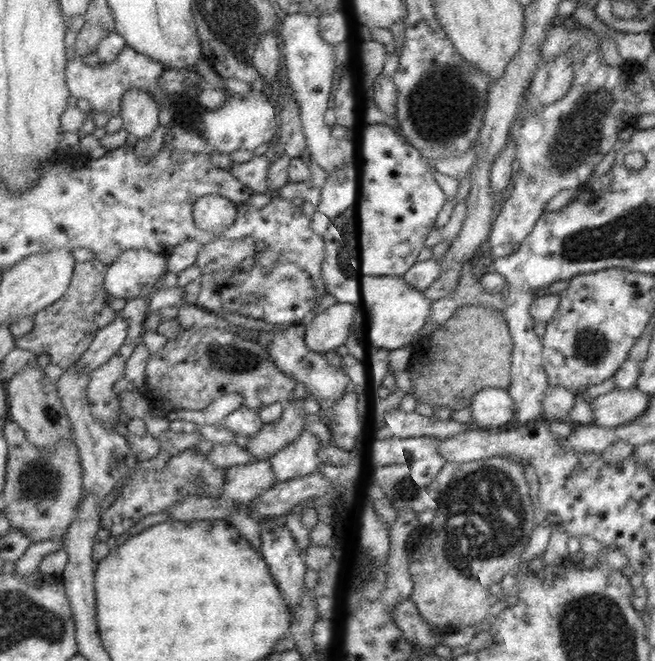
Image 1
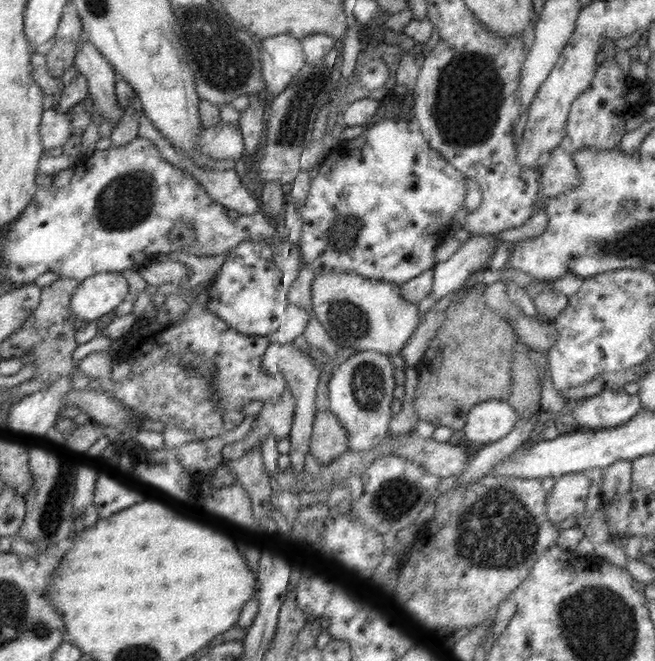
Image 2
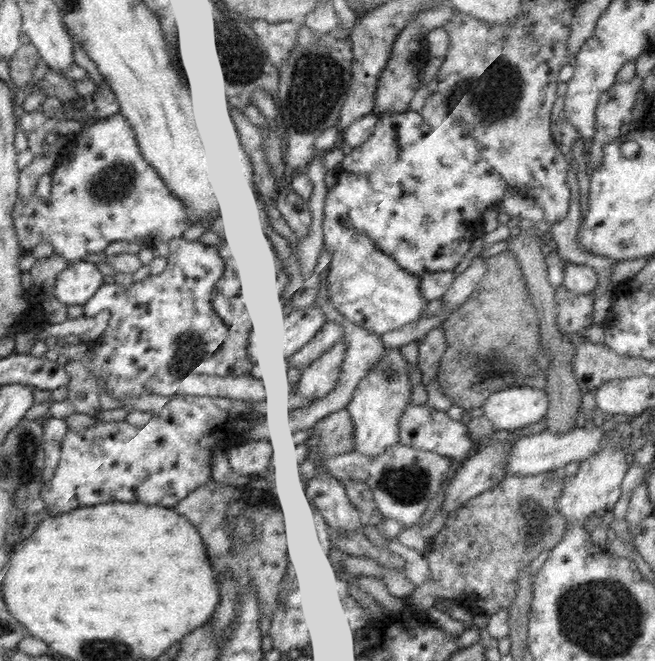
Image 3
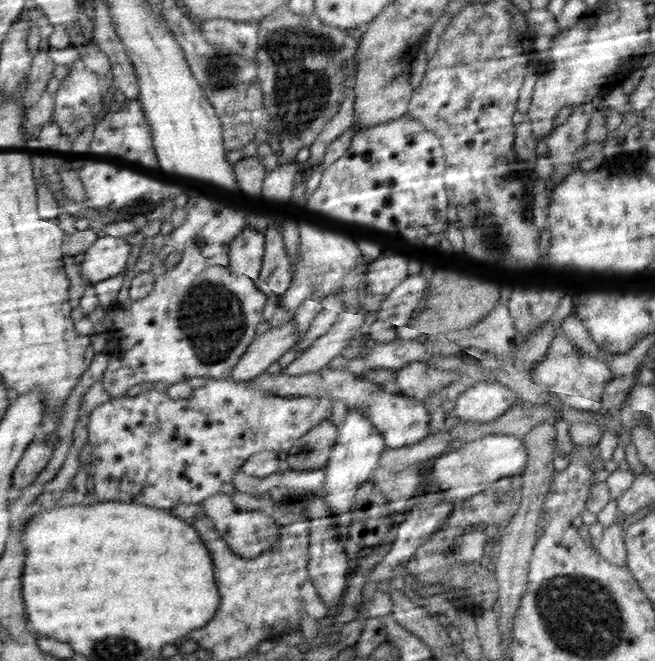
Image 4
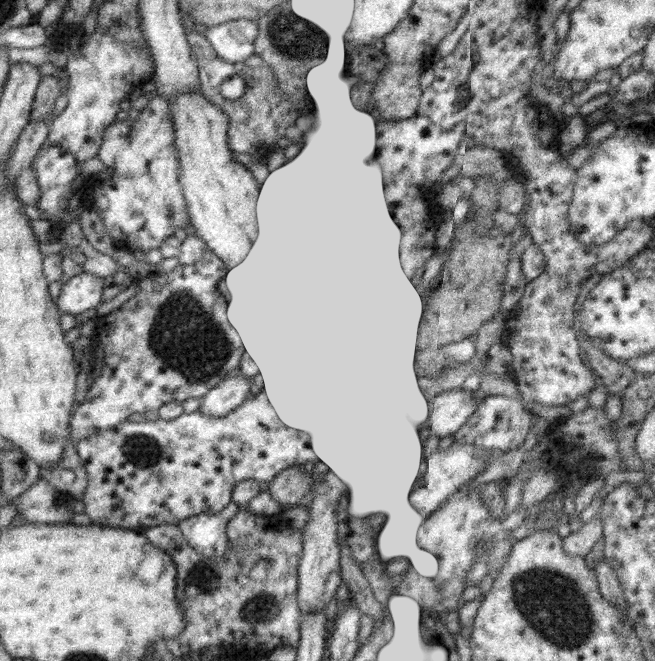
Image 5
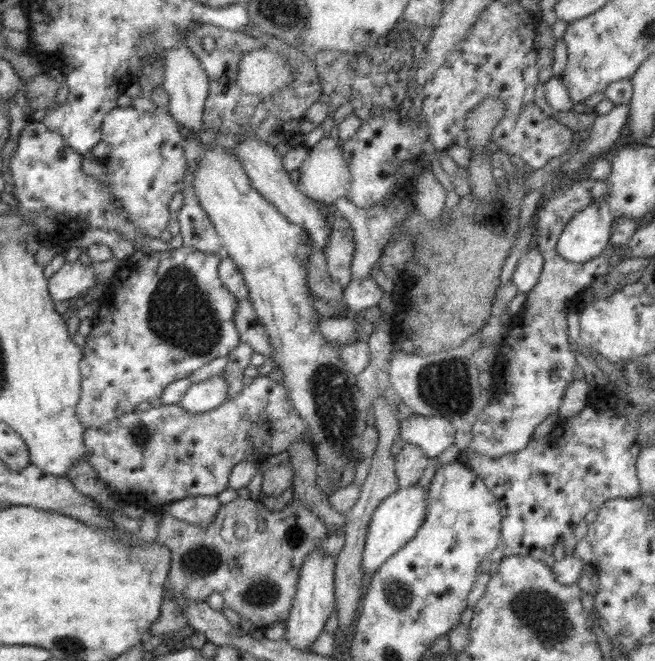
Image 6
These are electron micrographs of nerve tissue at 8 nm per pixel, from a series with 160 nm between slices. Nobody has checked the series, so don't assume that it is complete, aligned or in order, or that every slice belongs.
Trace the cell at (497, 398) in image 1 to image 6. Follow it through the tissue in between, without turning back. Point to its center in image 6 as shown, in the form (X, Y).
(432, 435)

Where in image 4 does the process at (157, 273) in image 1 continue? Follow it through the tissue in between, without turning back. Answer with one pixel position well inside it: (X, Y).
(106, 257)

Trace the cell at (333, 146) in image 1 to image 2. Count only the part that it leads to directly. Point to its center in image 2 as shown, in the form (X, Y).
(281, 57)

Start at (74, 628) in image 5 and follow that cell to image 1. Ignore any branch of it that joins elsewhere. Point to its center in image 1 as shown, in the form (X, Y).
(182, 603)

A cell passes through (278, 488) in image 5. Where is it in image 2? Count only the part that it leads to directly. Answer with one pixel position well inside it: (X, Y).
(328, 441)

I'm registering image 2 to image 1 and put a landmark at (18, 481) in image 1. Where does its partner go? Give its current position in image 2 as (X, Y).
(16, 465)

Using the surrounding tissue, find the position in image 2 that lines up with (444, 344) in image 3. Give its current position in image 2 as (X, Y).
(414, 357)

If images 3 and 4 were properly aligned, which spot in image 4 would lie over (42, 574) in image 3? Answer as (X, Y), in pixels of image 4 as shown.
(71, 575)

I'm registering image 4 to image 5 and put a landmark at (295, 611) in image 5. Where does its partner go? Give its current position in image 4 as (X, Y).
(308, 588)

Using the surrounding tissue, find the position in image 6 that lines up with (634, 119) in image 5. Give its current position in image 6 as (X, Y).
(633, 135)

